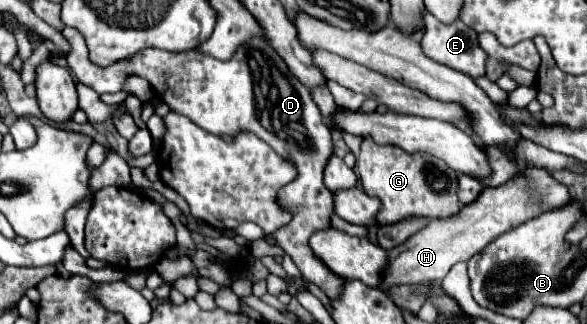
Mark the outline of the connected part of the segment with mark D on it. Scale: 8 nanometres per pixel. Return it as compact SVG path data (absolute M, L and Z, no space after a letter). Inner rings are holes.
M68 26L62 30L62 34L72 44L72 52L66 56L66 60L74 78L94 88L98 94L120 92L128 74L142 76L152 84L158 98L162 98L174 112L188 116L204 130L212 134L232 136L238 132L254 132L258 138L270 144L270 148L274 148L278 156L290 160L296 166L298 176L292 180L292 184L286 184L278 192L278 206L290 212L292 220L288 226L272 232L270 238L276 242L276 246L282 248L284 254L292 258L304 280L316 284L330 300L338 300L344 280L338 274L330 272L326 264L322 264L322 260L314 256L308 244L314 232L332 226L330 218L334 214L334 194L324 186L324 168L334 154L332 136L322 122L312 94L292 76L286 62L268 42L252 40L250 44L238 48L238 52L226 62L210 58L196 50L174 54L158 48L144 48L130 60L98 68L90 62L88 48L76 28Z

